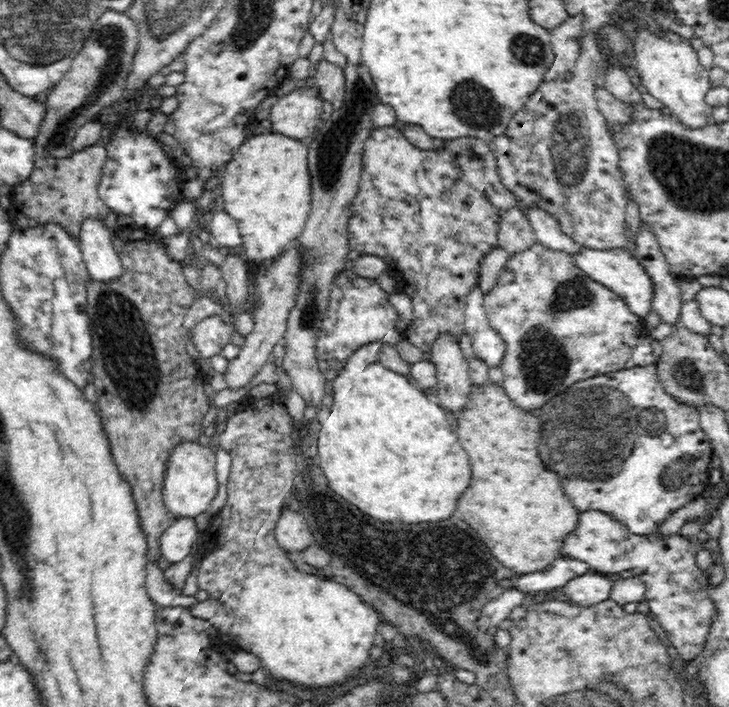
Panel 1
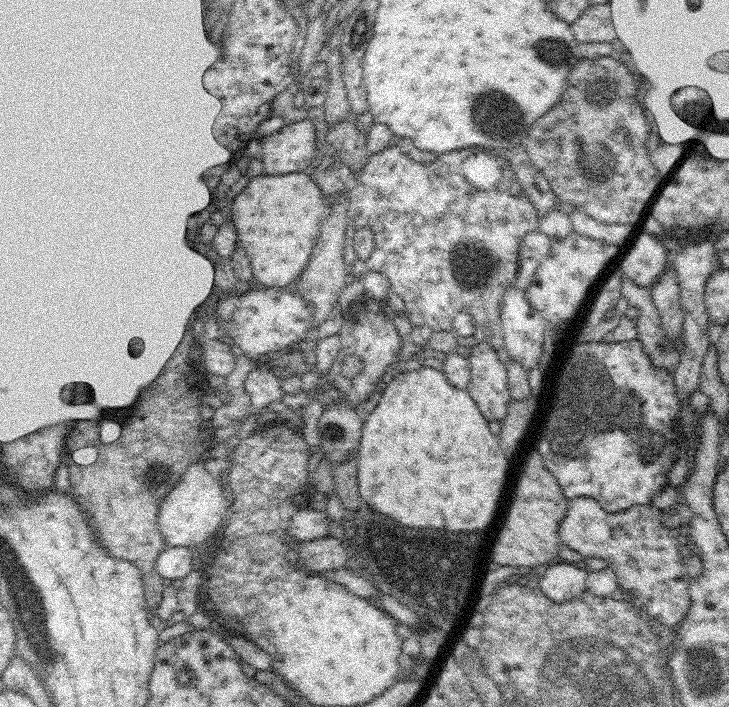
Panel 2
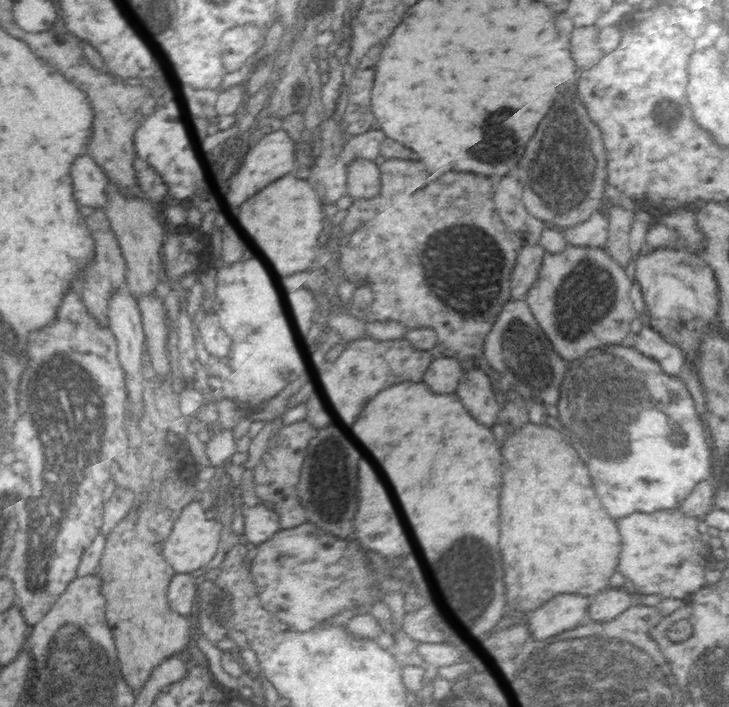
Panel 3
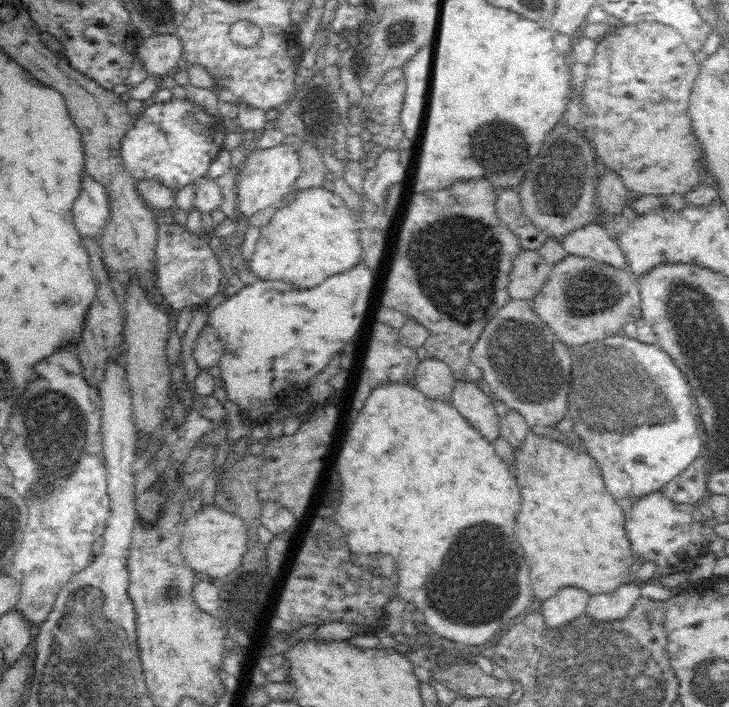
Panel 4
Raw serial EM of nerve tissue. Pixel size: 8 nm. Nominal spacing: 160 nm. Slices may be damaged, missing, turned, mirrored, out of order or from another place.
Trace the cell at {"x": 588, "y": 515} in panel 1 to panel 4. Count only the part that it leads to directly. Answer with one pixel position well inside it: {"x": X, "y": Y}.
{"x": 660, "y": 531}

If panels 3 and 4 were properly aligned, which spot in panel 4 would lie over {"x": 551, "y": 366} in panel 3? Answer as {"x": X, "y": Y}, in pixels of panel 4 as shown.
{"x": 543, "y": 361}

